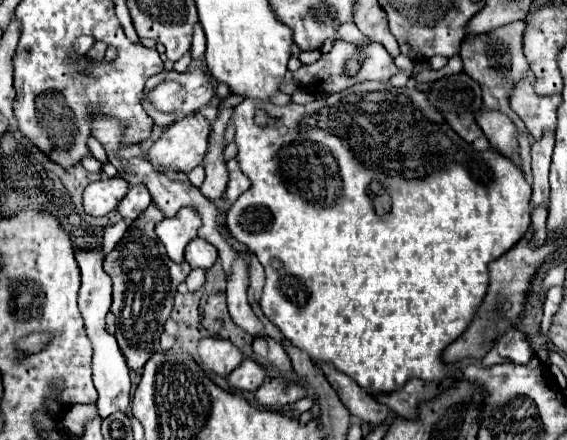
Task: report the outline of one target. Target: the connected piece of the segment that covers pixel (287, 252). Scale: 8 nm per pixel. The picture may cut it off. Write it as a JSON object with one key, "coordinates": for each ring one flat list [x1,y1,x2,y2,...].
{"coordinates":[[389,82,355,84,347,90,341,90,339,94,331,94,303,106,271,104,269,114,273,114,277,122,269,126,257,126,253,122,255,110,257,102,243,100,239,106,235,106,231,118,237,128,237,158,243,174,251,180,251,188,243,192,231,206,227,214,227,228,239,242,253,250,265,268,267,282,261,296,261,308,265,316,285,334,287,340,309,352,313,362,331,362,367,392,391,392,403,386,411,374,423,376,423,380,445,378,449,374,449,366,443,364,441,352,467,330,477,308,481,306,489,286,489,260,493,262,509,252,515,242,523,238,531,224,531,186,525,180,521,168,495,150,477,152,445,122,443,114,431,106,425,92,415,88,393,88]]}

